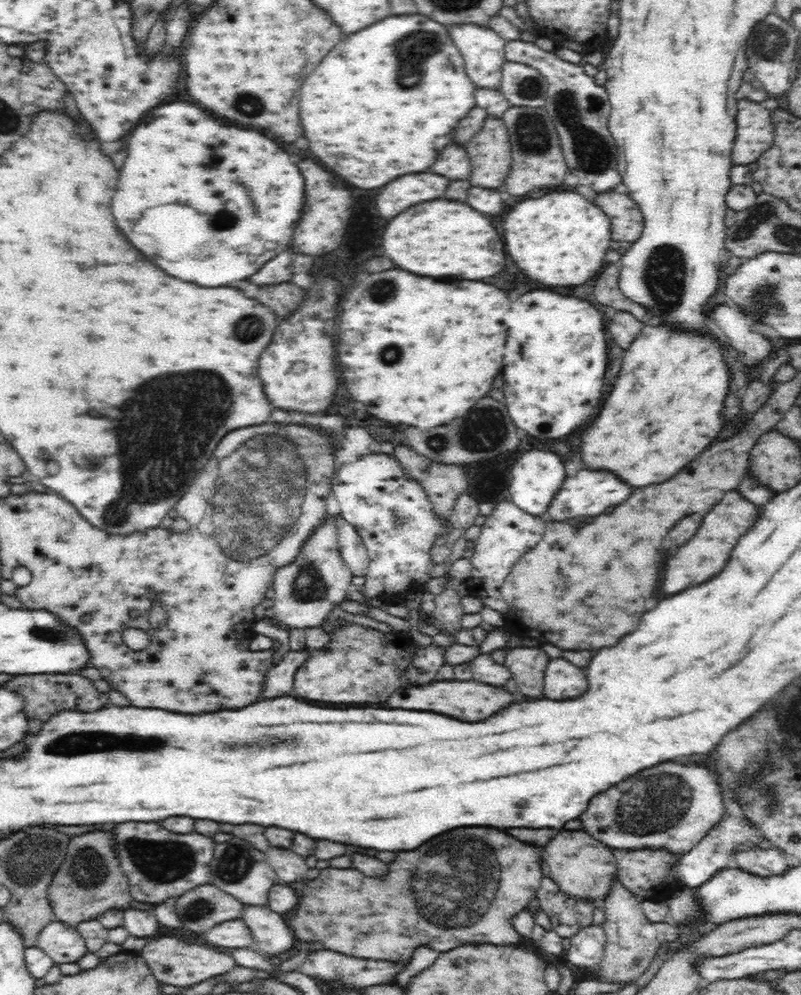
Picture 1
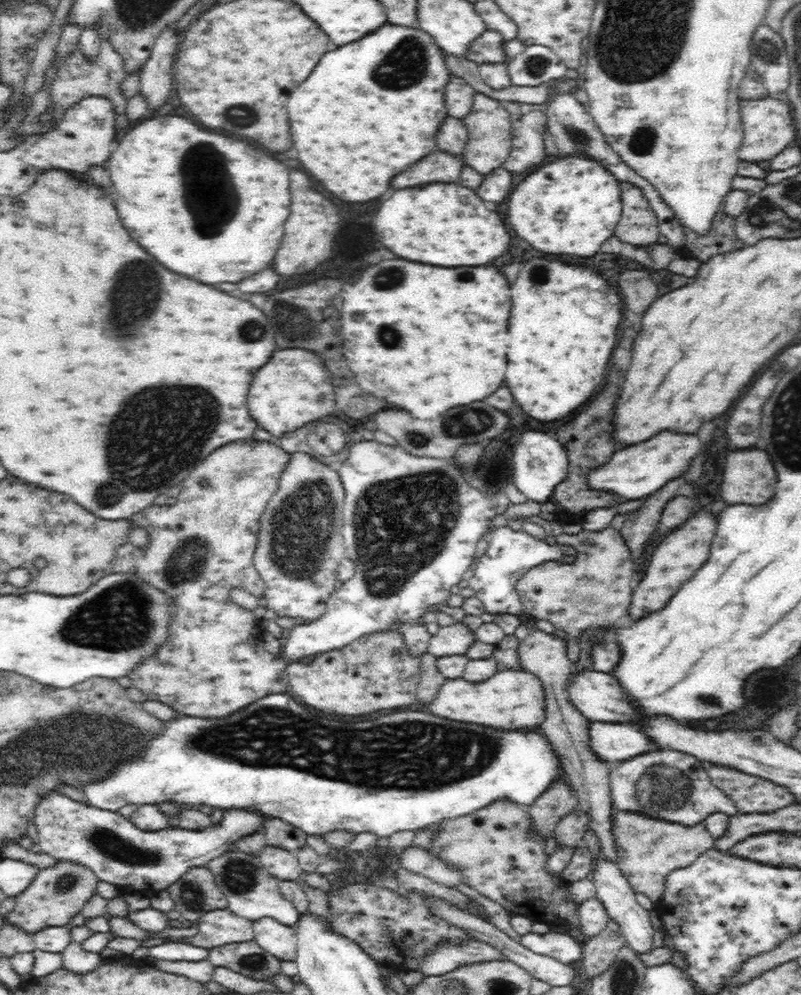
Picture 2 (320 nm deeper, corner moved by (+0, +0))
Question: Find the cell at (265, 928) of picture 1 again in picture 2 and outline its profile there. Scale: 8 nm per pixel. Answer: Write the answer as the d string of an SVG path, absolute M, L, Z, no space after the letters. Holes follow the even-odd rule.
M270 917L253 921L253 940L263 950L282 961L295 961L297 957L297 934L295 927L280 924Z

